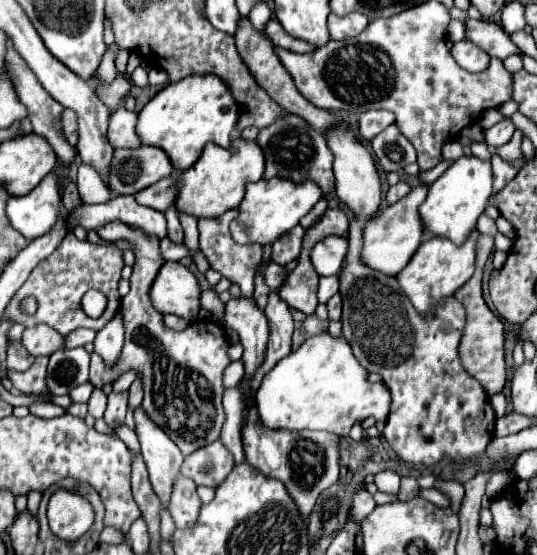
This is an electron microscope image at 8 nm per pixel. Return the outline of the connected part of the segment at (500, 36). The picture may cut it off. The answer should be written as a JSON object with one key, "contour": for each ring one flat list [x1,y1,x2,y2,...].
{"contour":[[467,20,465,22,467,40,481,46,489,56,505,60,511,54,521,54,521,50,511,42,505,30,491,20]]}

